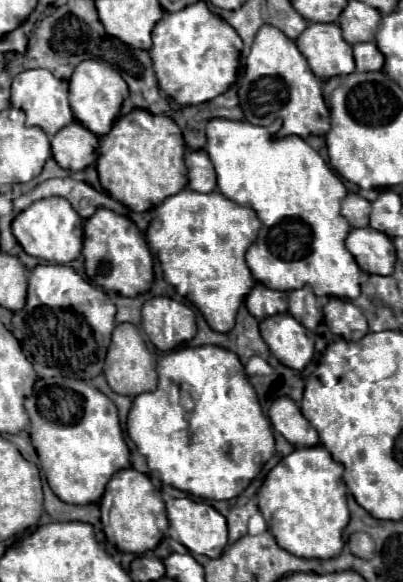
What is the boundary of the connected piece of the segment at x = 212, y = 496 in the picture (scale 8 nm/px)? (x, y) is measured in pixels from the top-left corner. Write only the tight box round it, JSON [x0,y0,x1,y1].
[127,345,275,501]

